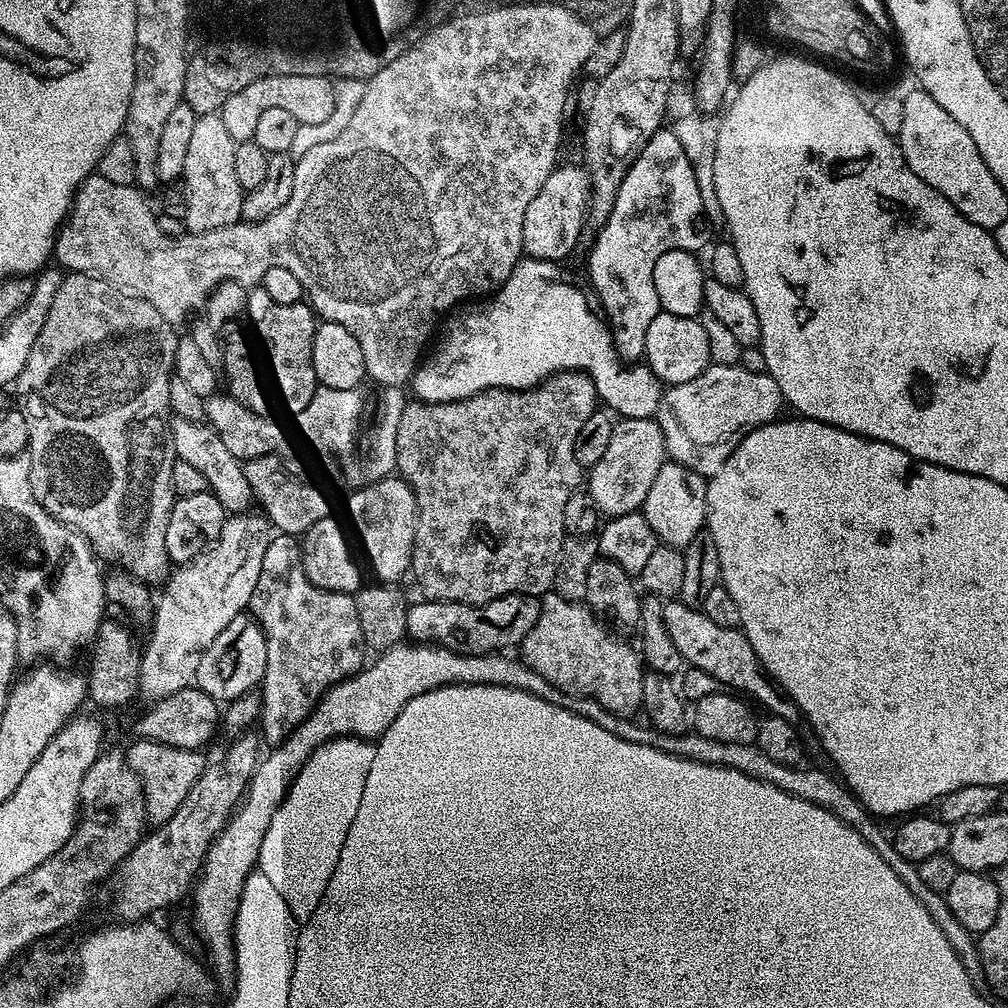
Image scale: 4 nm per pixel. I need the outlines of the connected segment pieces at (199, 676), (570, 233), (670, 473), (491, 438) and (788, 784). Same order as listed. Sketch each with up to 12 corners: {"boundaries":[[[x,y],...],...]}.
{"boundaries":[[[238,615],[207,646],[195,687],[217,702],[253,691],[264,631]],[[557,166],[526,206],[524,252],[563,262],[588,220],[587,171]],[[660,467],[642,511],[661,545],[682,550],[706,524],[708,480]],[[585,372],[405,403],[429,600],[555,582]],[[672,736],[670,754],[721,764],[830,810],[930,910],[962,966],[980,972],[973,933],[898,854],[831,771],[774,762],[755,744]]]}

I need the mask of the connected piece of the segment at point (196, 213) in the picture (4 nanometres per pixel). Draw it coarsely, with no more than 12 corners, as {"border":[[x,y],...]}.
{"border":[[219,114],[197,116],[186,149],[188,232],[240,220],[237,143]]}

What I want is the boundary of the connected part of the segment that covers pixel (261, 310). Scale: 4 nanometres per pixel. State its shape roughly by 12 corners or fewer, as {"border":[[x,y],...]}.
{"border":[[264,286],[247,318],[272,371],[274,404],[289,414],[318,387],[312,343],[318,317]]}

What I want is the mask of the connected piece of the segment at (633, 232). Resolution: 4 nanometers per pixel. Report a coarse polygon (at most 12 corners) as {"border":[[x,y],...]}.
{"border":[[656,132],[588,252],[621,360],[662,310],[654,262],[710,221],[682,142]]}

